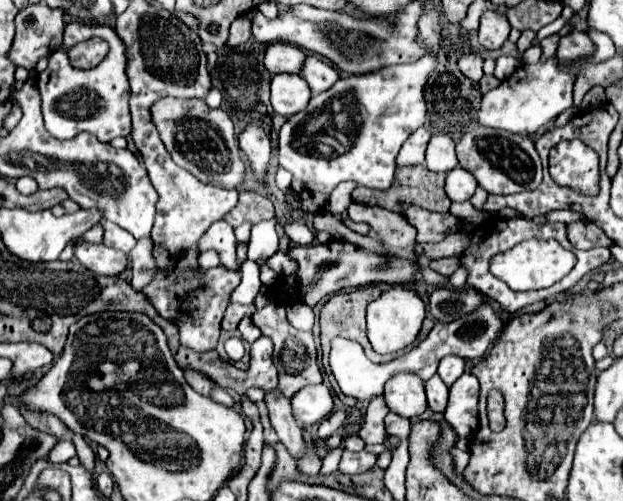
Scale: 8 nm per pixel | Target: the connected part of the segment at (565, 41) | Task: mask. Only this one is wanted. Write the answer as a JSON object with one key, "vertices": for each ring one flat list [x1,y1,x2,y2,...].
{"vertices":[[570,32,566,36,560,36,558,42,558,58,560,60,572,60,572,58,584,58,584,56,594,56,596,46,592,44,592,40,588,38,586,32]]}

